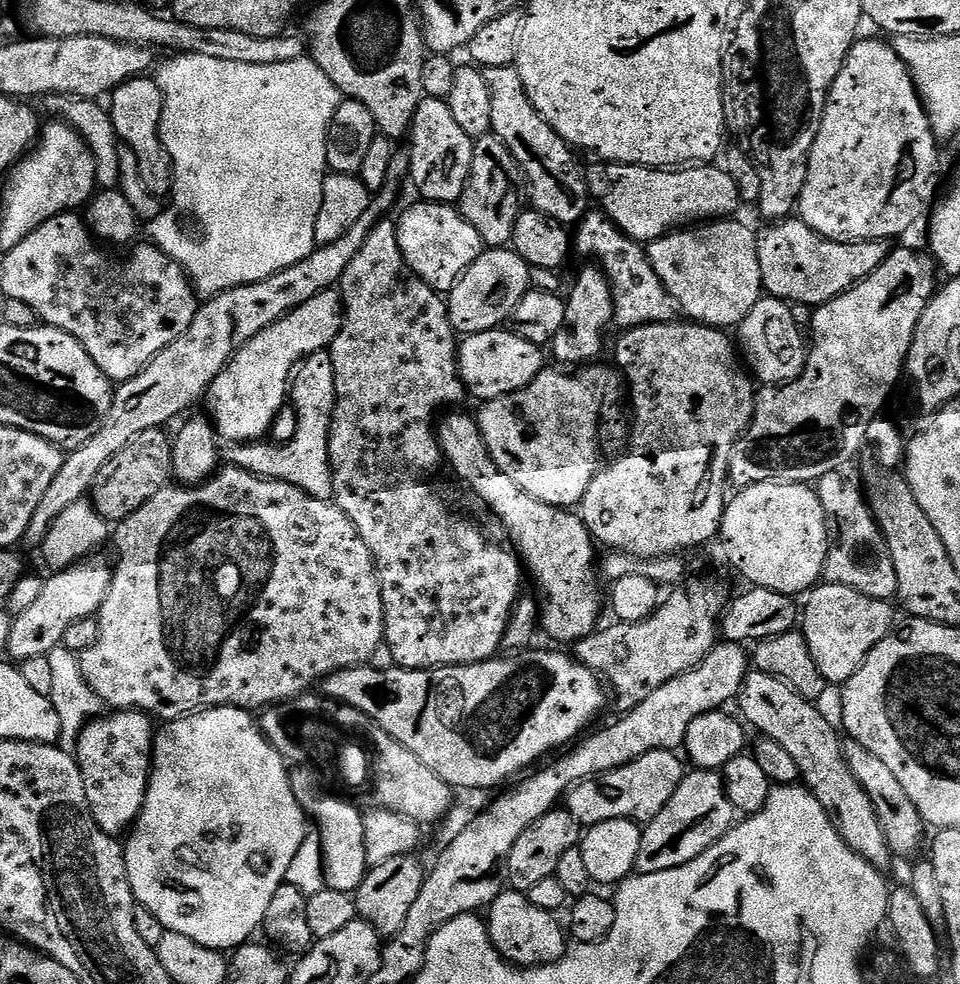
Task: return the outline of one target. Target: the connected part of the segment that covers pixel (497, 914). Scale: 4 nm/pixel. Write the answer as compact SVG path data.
M501 891L486 909L488 937L500 955L522 968L535 968L538 964L552 964L566 950L566 932L556 921L557 917L546 910L538 910L523 892Z

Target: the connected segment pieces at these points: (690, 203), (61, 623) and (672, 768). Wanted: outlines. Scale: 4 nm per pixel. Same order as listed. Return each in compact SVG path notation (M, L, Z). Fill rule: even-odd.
M596 162L593 166L592 172L587 173L586 179L588 186L593 197L596 196L600 199L599 207L603 209L607 215L612 217L612 223L618 225L624 233L627 234L631 240L638 240L641 242L651 242L659 239L660 237L667 236L673 230L683 229L685 226L696 226L701 222L719 221L721 218L731 217L731 212L736 212L742 208L742 201L738 194L738 186L734 186L734 178L730 178L730 174L723 167L712 168L716 166L684 166L679 170L661 170L658 168L643 168L640 164L614 164L611 162Z
M85 558L79 563L74 563L63 570L56 570L51 573L52 577L47 577L42 586L42 594L38 594L38 598L33 602L27 610L15 613L12 621L12 629L10 630L10 638L8 639L7 659L12 662L23 662L30 658L38 658L39 656L47 656L50 650L61 647L64 642L64 632L74 622L79 620L87 620L95 617L97 613L105 607L104 599L110 590L110 582L112 581L113 569L108 568L100 560L95 558Z
M657 750L621 768L581 780L566 797L566 811L582 826L591 826L614 818L647 822L674 798L674 790L686 774L686 764L675 751Z

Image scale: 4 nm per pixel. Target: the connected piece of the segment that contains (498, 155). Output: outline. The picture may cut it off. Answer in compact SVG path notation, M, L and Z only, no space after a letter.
M494 134L479 137L472 145L472 169L460 195L458 210L478 230L489 249L511 245L514 226L522 211L520 192L522 196L522 173L514 154Z

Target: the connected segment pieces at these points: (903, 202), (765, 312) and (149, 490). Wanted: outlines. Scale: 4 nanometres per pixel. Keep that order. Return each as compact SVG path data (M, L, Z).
M857 39L838 78L834 78L832 89L828 92L828 101L822 114L822 126L818 130L818 138L814 138L814 146L810 150L808 181L804 183L804 195L801 196L798 205L799 215L818 235L838 243L858 243L867 240L891 241L891 236L900 236L903 232L910 231L920 219L923 221L937 203L936 167L940 164L940 152L936 147L938 147L938 141L932 133L932 127L928 121L928 111L924 109L924 103L920 101L920 93L917 92L916 84L912 81L911 72L896 53L895 47L891 43L883 44L880 40Z
M762 296L750 314L738 326L738 344L753 377L768 386L779 386L796 380L807 364L806 340L800 334L793 307L787 301Z
M164 428L142 430L133 444L127 444L121 452L114 454L114 458L110 458L110 462L106 462L106 466L102 466L102 470L98 470L98 478L94 478L92 483L90 501L103 520L119 522L130 518L130 514L142 510L154 494L169 487L173 479L173 437L166 433Z

